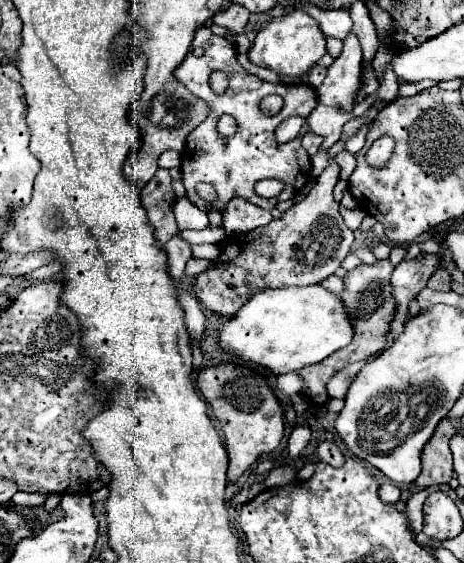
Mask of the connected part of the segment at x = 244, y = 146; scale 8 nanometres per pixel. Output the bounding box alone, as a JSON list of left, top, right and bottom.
[175,26,317,212]

